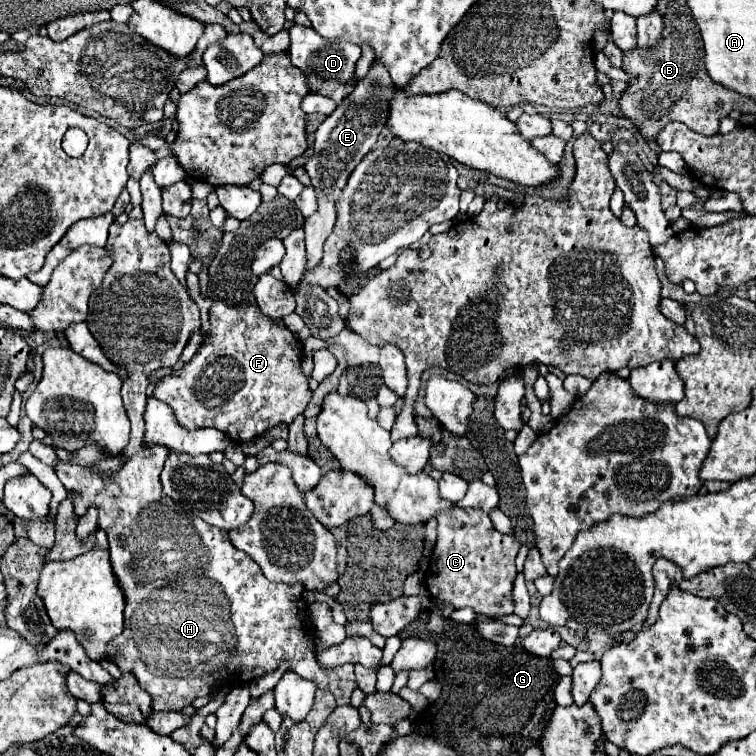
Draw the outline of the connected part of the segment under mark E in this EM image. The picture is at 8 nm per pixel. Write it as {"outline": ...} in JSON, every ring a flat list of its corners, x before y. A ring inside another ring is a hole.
{"outline":[[374,61,368,77,358,81,356,89,348,97,344,97,344,101,338,105,338,109,330,117,326,117,326,121,320,123,320,127,316,131,314,155,304,165,304,169,312,177,312,185,318,191,318,211,314,215,310,215,304,223,306,251,308,251,306,265,318,265,322,259,322,245,324,245,326,237,332,233,332,227,336,221,334,201,340,197,340,191,346,185,346,179,350,177,352,169,372,149,378,133,384,127,384,119,388,113,388,99,392,99,392,85,394,83,392,83,386,67,380,67,380,63]]}

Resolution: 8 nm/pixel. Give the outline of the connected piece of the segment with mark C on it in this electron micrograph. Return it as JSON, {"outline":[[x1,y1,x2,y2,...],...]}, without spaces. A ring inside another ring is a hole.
{"outline":[[452,509,436,515,438,519,438,541,434,547,434,555,430,561,430,571,426,573,426,587,434,601,450,603,452,607,472,607,482,615,508,615,514,611,512,607,512,581,516,577,514,559,518,555,518,541,512,535,504,535,494,529,488,513,476,509]]}

